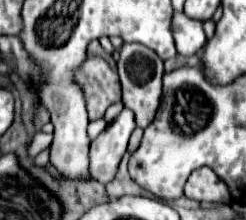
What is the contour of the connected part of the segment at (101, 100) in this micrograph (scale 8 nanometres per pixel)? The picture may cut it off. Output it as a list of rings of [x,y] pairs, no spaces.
[[[98,55],[86,57],[84,65],[80,65],[80,73],[76,73],[76,83],[84,89],[90,121],[100,119],[112,103],[122,101],[118,73]]]

